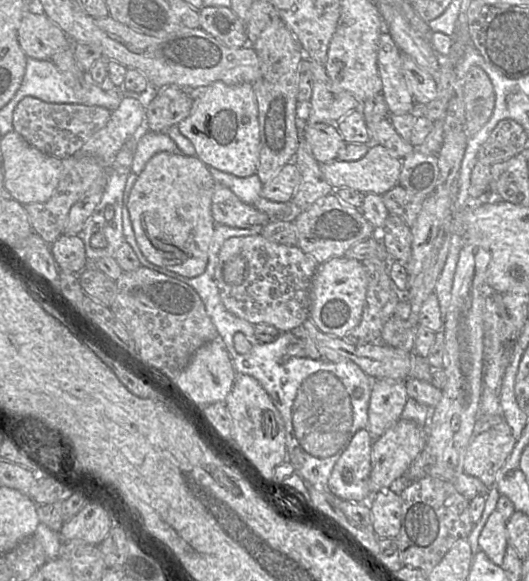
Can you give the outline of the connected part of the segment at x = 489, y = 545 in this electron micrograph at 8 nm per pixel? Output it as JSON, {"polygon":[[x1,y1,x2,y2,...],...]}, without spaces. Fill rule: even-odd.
{"polygon":[[497,509,488,517,479,537,479,549,496,565,503,563,508,544,507,520]]}

